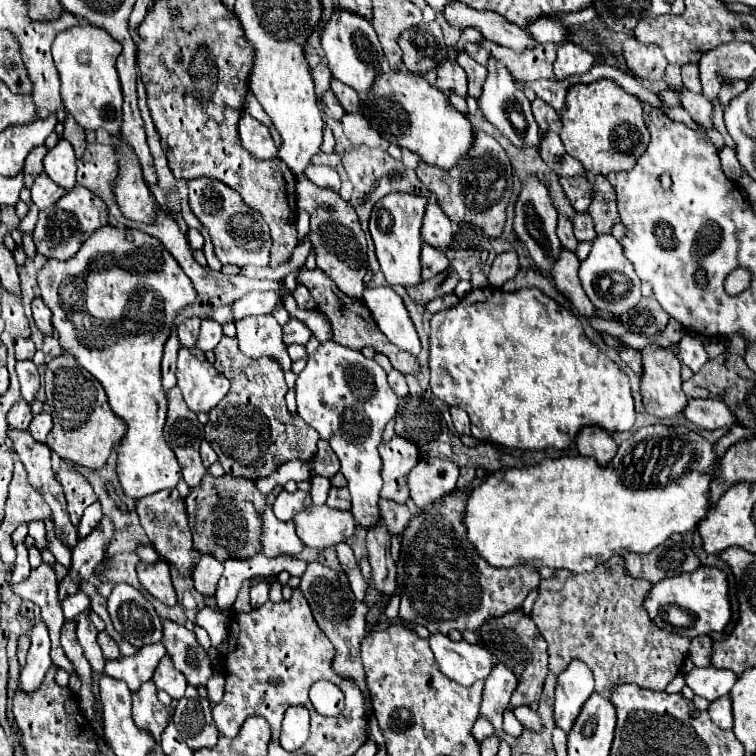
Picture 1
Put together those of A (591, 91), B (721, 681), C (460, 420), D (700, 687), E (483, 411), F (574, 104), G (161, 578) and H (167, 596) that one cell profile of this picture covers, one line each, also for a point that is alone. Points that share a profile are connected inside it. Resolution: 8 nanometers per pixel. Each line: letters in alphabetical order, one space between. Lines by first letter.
A F
B D
C
E
G H

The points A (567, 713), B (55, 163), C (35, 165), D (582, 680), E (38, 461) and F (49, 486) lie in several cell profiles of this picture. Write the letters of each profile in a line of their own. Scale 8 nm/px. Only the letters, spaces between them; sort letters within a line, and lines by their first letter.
A D
B
C
E F

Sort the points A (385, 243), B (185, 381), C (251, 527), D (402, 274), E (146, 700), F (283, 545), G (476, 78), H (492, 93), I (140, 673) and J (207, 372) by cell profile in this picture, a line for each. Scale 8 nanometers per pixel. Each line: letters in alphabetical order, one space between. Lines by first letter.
A D
B J
C
E
F
G
H
I

